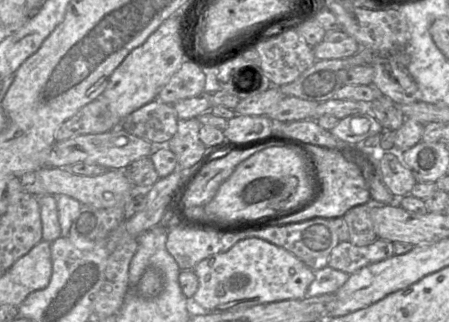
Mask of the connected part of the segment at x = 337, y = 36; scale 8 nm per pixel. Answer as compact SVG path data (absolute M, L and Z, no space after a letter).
M343 30L326 31L323 40L313 47L316 60L341 59L360 50L358 42Z

